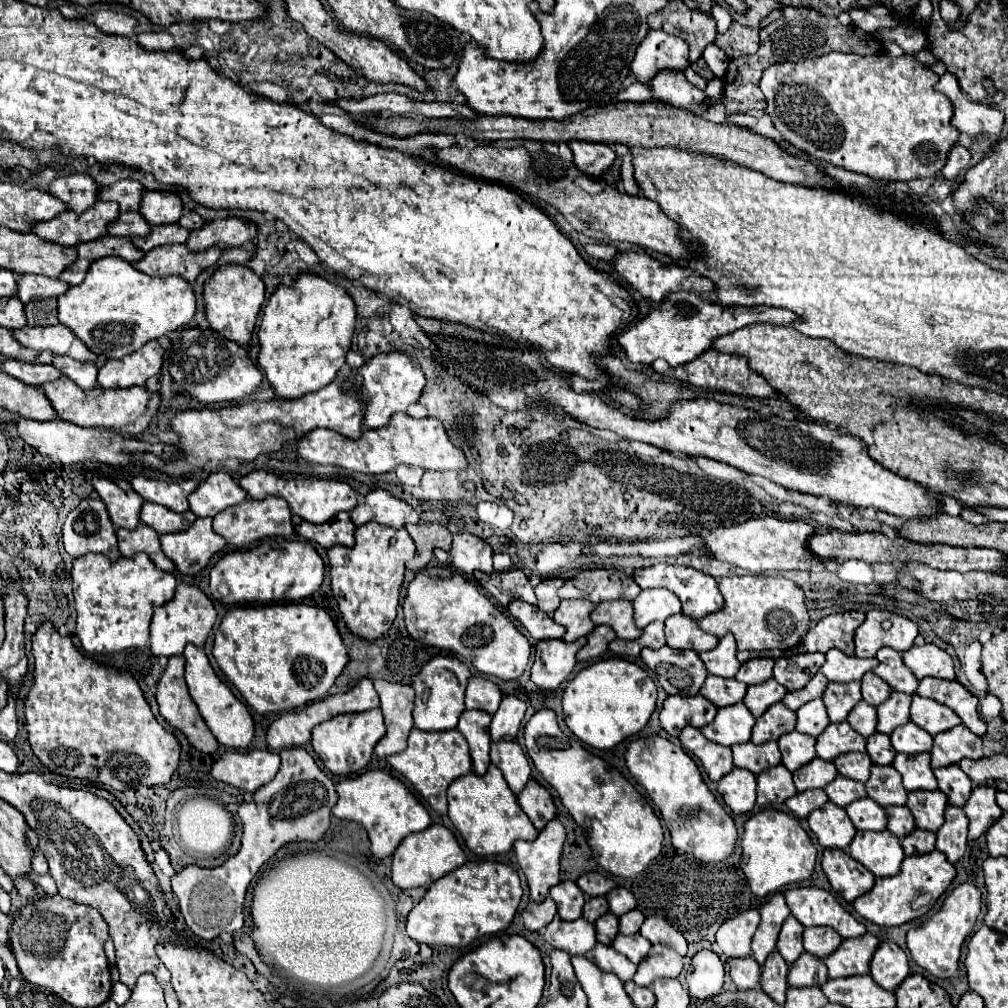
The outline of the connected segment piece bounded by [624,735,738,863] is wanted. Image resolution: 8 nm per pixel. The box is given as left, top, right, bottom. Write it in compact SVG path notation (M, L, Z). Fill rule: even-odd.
M658 735L640 737L630 741L624 757L630 775L646 789L654 805L660 809L676 849L692 853L706 863L724 861L734 851L738 839L734 819L710 793L698 765L682 751L682 747Z

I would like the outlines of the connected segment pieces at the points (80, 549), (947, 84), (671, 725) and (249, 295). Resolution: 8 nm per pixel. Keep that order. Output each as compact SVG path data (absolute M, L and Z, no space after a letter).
M84 499L68 513L62 527L62 541L66 553L72 557L86 553L102 553L108 559L120 557L116 529L100 499Z
M944 73L940 81L936 83L936 89L946 93L948 99L954 105L954 117L952 125L970 137L980 137L984 133L1002 133L1004 127L1004 113L984 105L984 103L974 103L962 93L958 87L958 81L952 73Z
M672 695L664 701L664 707L660 711L660 725L672 737L678 737L680 731L688 725L698 729L708 725L716 717L716 711L718 707L712 701L706 701L706 697L702 695L694 697Z
M222 265L204 285L206 319L210 321L210 327L244 347L252 341L252 331L264 299L264 281L246 265Z

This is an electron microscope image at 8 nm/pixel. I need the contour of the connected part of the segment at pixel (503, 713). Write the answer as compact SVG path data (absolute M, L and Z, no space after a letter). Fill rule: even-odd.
M504 697L498 711L492 715L492 723L490 723L490 737L492 741L510 741L516 737L520 723L524 719L524 711L526 711L526 703L520 701L518 697Z

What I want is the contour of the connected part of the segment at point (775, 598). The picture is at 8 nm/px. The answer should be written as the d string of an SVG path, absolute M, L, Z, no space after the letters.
M778 573L764 575L732 575L720 579L720 593L724 607L712 615L706 615L698 625L716 637L734 633L738 651L744 649L790 649L794 647L810 627L808 611L804 605L804 591L790 579Z

